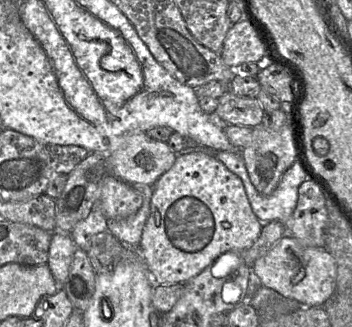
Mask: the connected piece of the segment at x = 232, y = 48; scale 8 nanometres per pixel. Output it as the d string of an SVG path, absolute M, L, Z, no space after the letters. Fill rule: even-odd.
M247 19L245 21L238 21L232 24L228 30L224 42L220 57L223 62L229 67L236 67L245 62L258 62L263 56L268 56L265 42L263 41L257 28Z

